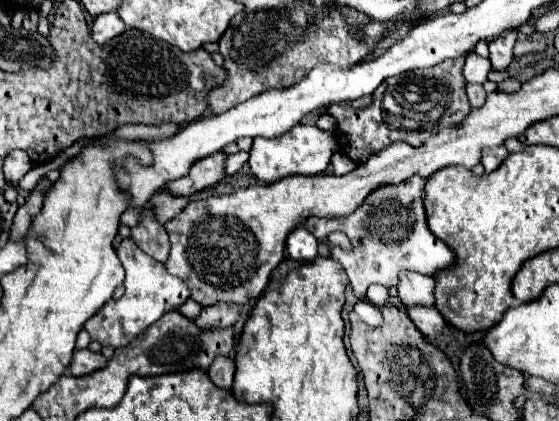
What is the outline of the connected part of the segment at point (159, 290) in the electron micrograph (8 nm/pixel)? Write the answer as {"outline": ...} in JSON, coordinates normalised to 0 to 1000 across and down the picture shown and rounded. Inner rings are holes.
{"outline":[[[229,563],[211,587],[211,610],[222,634],[222,701],[208,715],[193,715],[168,753],[150,767],[150,781],[179,819],[197,819],[204,829],[236,815],[250,791],[258,791],[272,767],[279,767],[293,743],[322,729],[336,710],[336,682],[326,663],[304,653],[293,625],[275,620],[268,606],[250,596],[243,577]]]}

